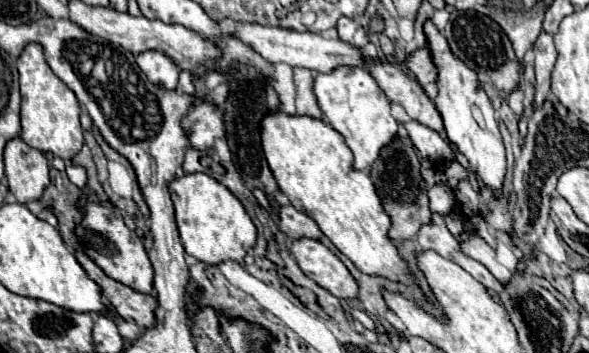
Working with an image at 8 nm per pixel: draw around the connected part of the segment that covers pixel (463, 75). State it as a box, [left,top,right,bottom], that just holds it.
[424,21,506,199]

